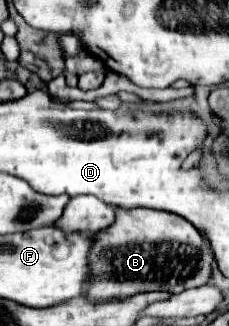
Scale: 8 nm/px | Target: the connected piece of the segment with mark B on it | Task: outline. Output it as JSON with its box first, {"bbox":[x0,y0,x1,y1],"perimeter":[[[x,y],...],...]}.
{"bbox":[85,206,213,300],"perimeter":[[[115,206],[115,222],[93,234],[87,258],[91,276],[85,282],[85,298],[115,300],[151,290],[177,294],[207,284],[213,254],[203,244],[197,228],[183,216],[151,208]]]}

